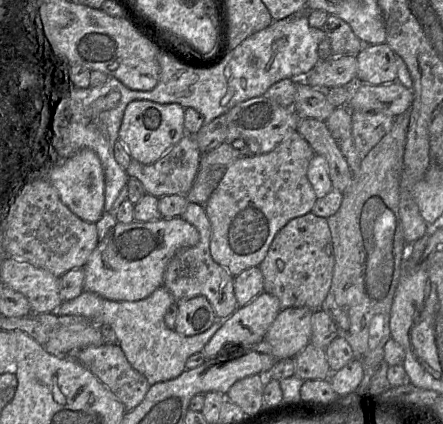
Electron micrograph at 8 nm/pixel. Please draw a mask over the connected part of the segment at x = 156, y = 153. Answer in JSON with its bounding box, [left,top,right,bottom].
[119,100,186,164]

